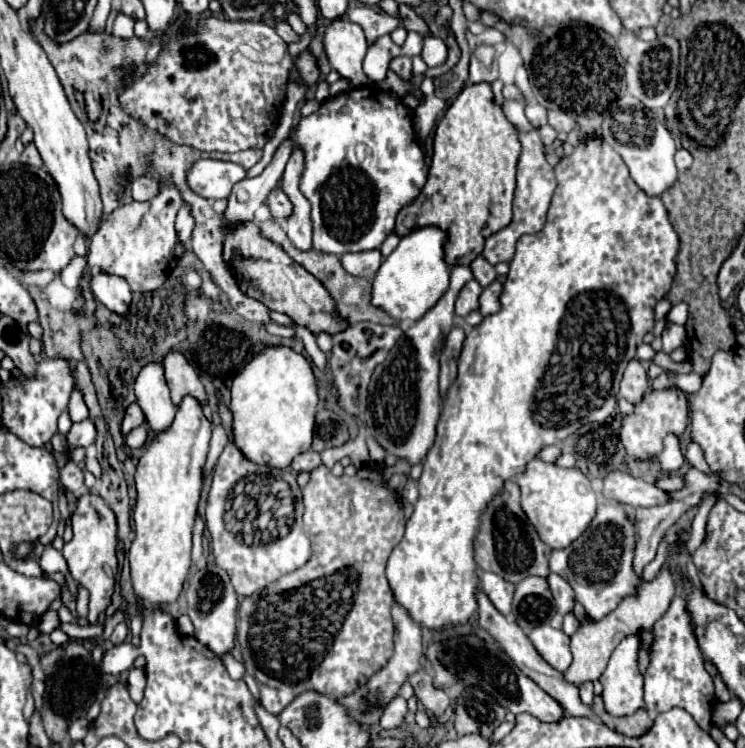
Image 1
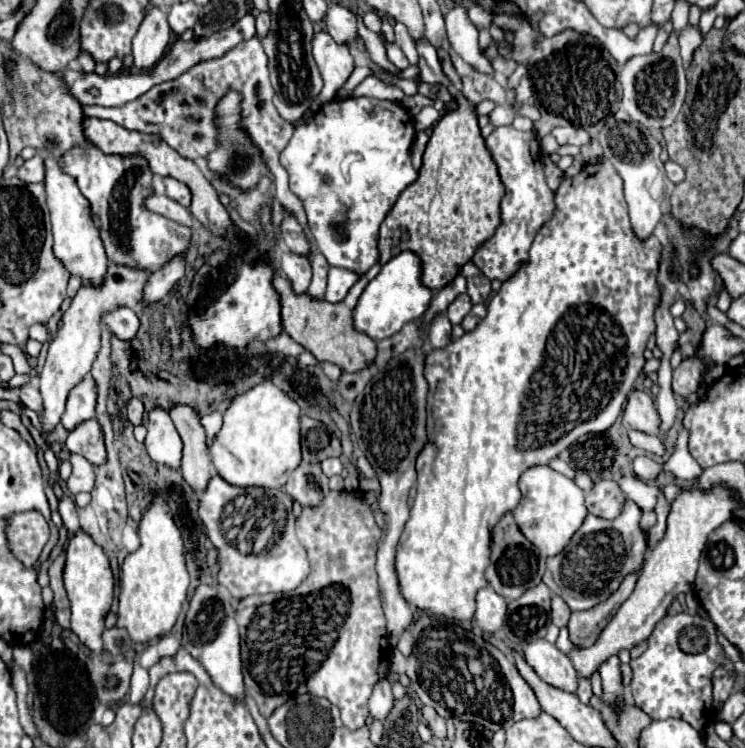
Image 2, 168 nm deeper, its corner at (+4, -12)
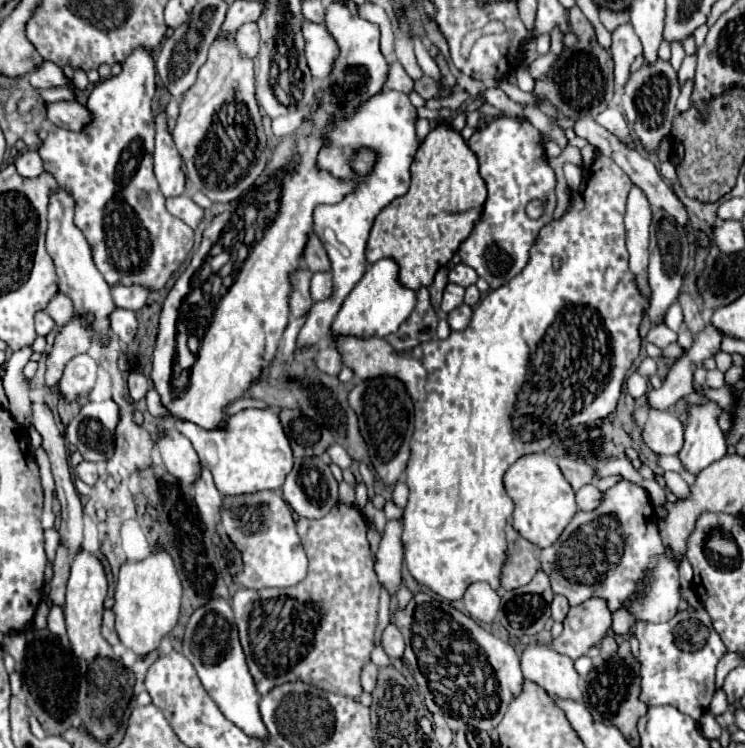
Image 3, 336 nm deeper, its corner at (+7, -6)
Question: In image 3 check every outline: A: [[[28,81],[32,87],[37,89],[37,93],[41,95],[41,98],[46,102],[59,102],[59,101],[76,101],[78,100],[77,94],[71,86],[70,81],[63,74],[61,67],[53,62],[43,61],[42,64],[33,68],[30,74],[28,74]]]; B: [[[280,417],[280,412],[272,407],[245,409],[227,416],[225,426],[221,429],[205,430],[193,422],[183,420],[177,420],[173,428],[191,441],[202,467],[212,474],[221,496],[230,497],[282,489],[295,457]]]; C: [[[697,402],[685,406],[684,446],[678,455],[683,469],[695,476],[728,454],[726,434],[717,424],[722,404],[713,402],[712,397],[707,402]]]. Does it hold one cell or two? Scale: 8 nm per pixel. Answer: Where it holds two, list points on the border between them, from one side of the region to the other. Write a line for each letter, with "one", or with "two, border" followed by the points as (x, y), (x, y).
A: two, border (68, 86), (39, 87), (37, 89)
B: one
C: one

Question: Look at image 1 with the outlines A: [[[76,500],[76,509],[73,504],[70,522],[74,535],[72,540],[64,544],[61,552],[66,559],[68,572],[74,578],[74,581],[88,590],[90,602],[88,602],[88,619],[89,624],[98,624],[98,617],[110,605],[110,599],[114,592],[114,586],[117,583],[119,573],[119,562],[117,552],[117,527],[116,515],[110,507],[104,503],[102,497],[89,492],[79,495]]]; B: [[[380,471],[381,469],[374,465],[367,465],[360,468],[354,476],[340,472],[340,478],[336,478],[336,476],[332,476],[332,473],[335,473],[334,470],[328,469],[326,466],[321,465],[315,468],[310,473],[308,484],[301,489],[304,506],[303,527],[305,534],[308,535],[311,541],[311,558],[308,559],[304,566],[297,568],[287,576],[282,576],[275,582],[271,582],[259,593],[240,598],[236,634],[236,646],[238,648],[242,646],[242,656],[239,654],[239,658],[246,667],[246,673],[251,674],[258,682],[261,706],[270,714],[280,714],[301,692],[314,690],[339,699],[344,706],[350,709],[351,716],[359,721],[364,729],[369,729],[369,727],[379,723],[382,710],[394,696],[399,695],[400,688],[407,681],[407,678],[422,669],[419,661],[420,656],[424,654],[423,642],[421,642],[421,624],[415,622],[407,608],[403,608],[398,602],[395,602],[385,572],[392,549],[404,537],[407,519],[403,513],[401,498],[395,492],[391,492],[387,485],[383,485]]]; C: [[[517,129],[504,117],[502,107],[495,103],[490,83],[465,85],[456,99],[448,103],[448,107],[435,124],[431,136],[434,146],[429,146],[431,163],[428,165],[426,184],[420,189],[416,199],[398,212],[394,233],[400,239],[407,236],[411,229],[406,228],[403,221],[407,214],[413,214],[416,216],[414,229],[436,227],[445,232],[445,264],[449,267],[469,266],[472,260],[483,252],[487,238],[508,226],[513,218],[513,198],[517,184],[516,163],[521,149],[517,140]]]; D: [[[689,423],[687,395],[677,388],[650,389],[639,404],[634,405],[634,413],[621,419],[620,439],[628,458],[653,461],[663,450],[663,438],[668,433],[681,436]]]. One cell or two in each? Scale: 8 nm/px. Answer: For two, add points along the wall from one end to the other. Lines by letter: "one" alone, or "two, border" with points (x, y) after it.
A: one
B: two, border (394, 600), (390, 607), (394, 628), (392, 654), (362, 686), (339, 699)
C: one
D: one

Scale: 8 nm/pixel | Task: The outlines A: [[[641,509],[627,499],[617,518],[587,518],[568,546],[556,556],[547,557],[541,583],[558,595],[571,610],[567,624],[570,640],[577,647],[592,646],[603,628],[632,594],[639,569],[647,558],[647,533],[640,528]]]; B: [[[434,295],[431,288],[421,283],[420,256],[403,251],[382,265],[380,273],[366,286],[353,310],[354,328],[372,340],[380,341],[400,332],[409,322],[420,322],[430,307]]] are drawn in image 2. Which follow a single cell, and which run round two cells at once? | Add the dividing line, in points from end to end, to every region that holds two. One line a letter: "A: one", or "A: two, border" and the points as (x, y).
A: two, border (638, 570), (631, 571), (619, 583), (617, 588), (600, 603), (588, 609), (571, 611)
B: one

